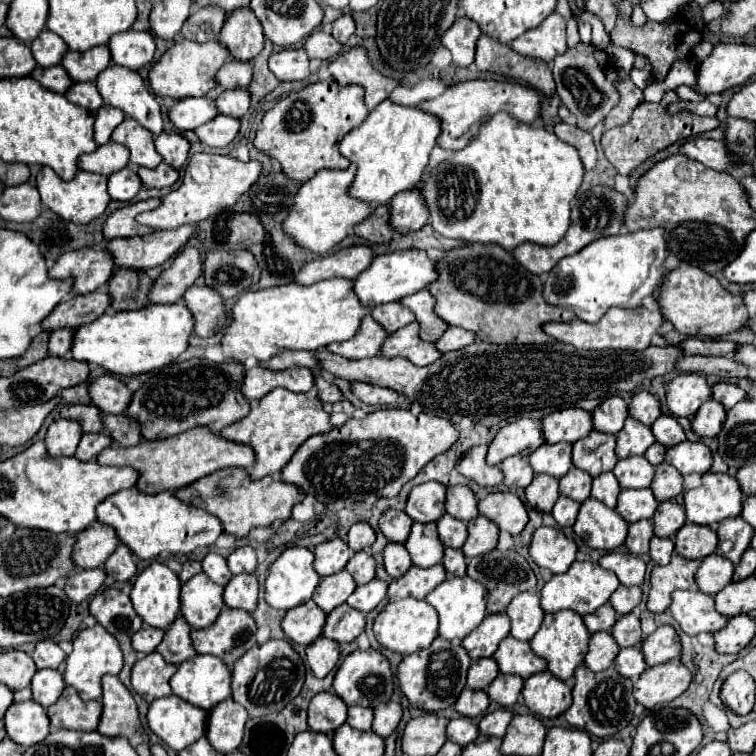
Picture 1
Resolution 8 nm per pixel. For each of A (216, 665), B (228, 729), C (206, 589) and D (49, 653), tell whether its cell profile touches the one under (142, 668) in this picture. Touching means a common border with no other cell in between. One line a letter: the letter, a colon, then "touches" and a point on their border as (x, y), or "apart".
A: touches (170, 678)
B: apart
C: apart
D: apart

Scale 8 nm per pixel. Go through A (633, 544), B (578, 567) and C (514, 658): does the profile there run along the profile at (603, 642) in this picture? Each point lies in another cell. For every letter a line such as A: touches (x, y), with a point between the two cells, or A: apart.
A: apart
B: apart
C: apart

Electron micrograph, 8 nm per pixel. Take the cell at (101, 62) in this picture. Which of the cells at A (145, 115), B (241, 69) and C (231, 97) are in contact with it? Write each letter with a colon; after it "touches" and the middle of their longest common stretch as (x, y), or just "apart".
A: touches (100, 72)
B: apart
C: apart

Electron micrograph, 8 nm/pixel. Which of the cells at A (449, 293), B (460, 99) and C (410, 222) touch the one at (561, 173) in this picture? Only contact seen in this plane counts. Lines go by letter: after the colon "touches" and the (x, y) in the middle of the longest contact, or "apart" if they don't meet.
A: touches (489, 243)
B: touches (490, 119)
C: touches (425, 200)

